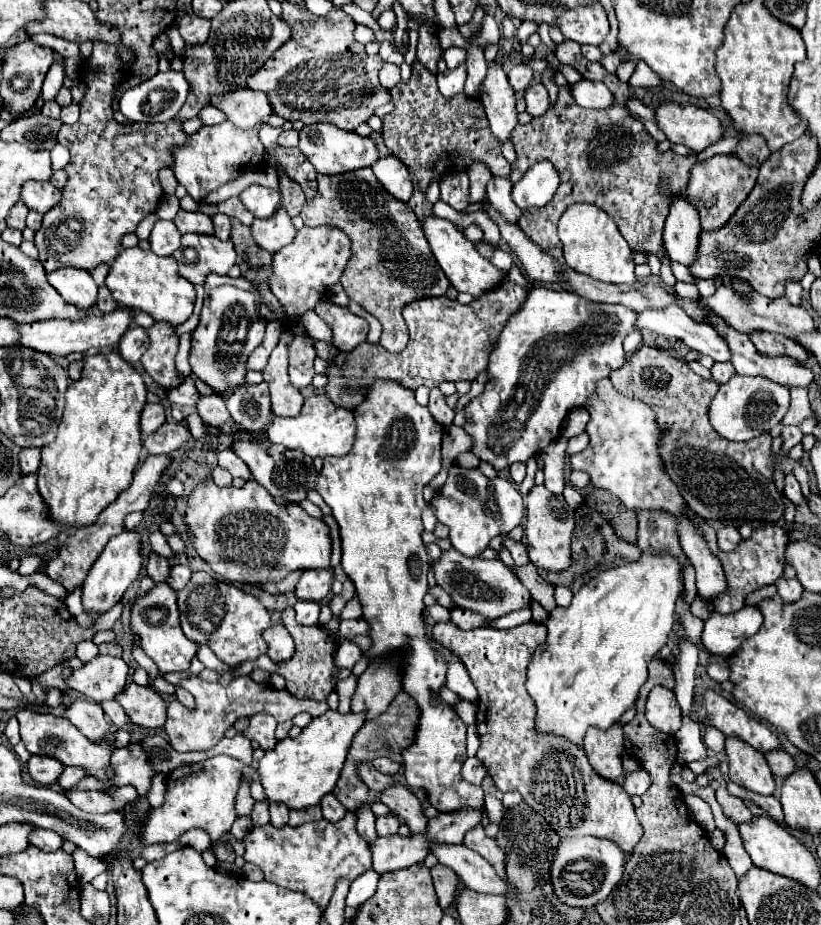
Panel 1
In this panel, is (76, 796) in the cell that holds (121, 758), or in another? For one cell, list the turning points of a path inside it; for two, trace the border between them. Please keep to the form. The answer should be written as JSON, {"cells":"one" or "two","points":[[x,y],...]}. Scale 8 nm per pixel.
{"cells":"two","points":[[76,788],[86,791],[112,792],[114,789],[131,785],[132,787],[136,788],[136,791]]}

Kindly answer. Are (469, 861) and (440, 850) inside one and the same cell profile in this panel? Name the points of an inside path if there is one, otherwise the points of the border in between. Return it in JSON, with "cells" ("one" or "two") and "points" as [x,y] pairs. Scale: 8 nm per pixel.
{"cells":"one","points":[[470,856]]}

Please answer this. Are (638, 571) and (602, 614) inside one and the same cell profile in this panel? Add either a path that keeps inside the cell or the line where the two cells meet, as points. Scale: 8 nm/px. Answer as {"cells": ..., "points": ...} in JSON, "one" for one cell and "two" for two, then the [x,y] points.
{"cells":"one","points":[[602,608]]}

